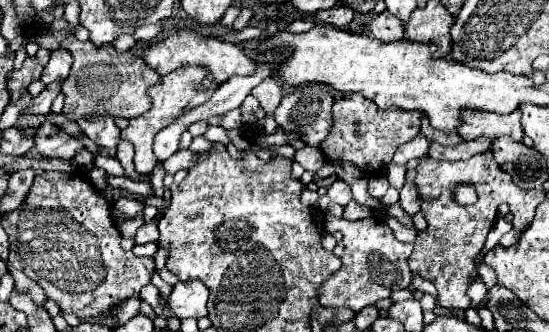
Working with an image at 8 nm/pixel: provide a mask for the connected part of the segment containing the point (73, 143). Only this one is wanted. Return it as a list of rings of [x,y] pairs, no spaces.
[[[43,123],[35,135],[33,151],[43,159],[73,159],[75,153],[85,147],[79,139],[55,129],[51,123]]]

